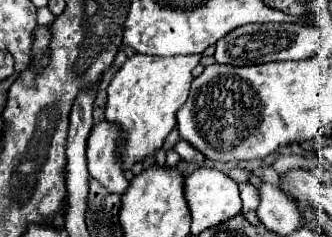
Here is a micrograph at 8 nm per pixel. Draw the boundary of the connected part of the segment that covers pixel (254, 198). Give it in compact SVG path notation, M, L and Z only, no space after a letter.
M242 183L242 185L240 185L240 195L242 195L242 203L244 203L244 207L242 207L244 213L258 207L258 201L260 201L260 199L258 199L258 191L256 191L254 185Z

